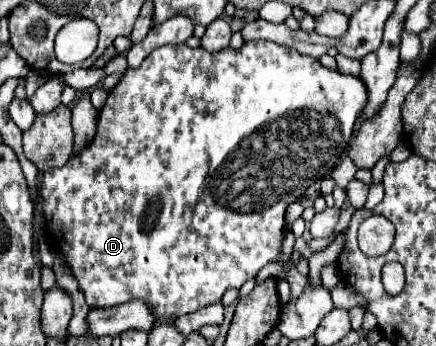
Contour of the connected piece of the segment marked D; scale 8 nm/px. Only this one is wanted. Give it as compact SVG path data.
M249 41L245 43L241 49L223 49L223 51L217 51L217 53L209 53L201 47L197 49L191 49L187 45L165 45L161 49L155 49L143 63L141 67L137 69L127 69L125 75L119 79L119 83L111 89L109 97L107 97L107 103L103 105L103 109L99 111L99 121L97 121L97 135L93 137L93 141L81 151L81 153L73 153L71 159L63 165L63 167L53 167L53 169L47 169L43 171L41 175L41 185L39 185L39 199L41 199L41 207L43 207L43 215L47 219L47 225L49 225L49 231L61 231L61 241L57 241L57 251L63 255L71 275L77 279L83 295L85 295L85 301L91 309L97 309L97 307L115 307L115 305L123 305L123 303L129 303L133 299L141 299L145 301L145 305L151 309L153 317L155 319L165 319L165 317L181 317L185 313L191 313L191 311L197 311L201 307L207 307L207 305L213 305L213 303L219 303L223 293L227 289L239 289L243 283L247 283L249 279L253 279L267 263L275 261L279 255L281 255L281 245L283 245L283 229L285 229L285 221L283 221L283 215L285 215L285 209L297 201L311 185L317 185L321 183L325 177L329 177L329 173L333 171L333 167L341 161L341 157L345 155L347 147L349 147L349 141L351 141L351 135L353 135L353 129L355 129L355 123L359 119L359 115L363 113L367 105L367 85L363 83L361 77L355 77L355 75L345 75L337 69L327 69L323 67L317 59L313 57L301 57L297 51L285 47L285 45L277 45L273 41Z

